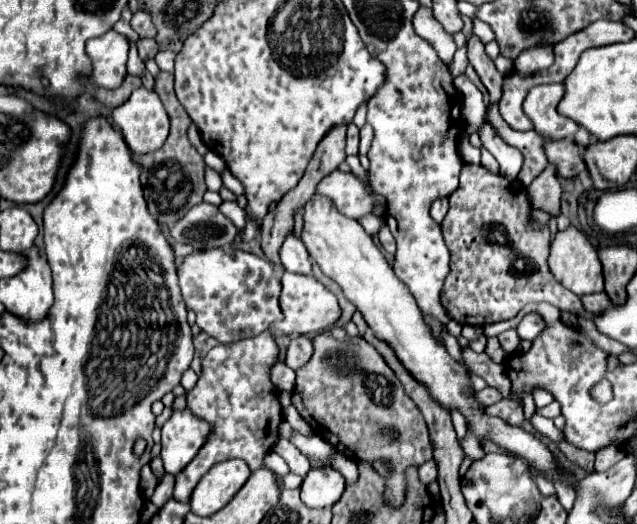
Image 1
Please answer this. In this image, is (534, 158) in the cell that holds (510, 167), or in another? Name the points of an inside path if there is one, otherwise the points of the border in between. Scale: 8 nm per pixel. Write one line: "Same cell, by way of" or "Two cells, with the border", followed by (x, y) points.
Two cells, with the border (490, 123), (495, 128), (495, 131), (504, 139), (504, 142), (507, 142), (510, 146), (517, 148), (522, 153), (523, 167), (521, 167), (517, 179)

